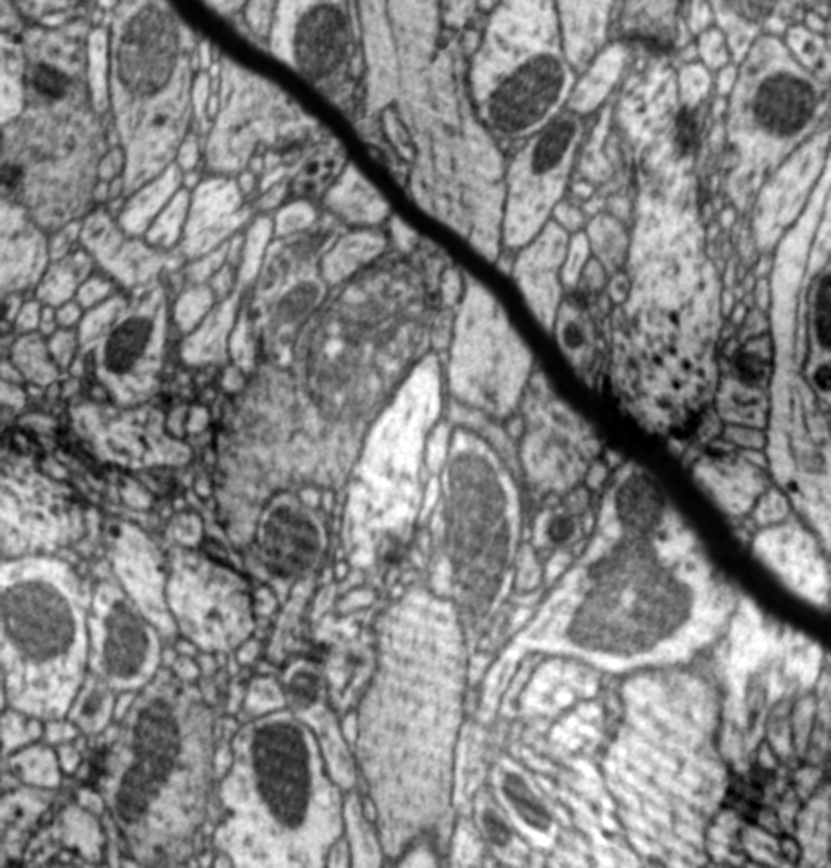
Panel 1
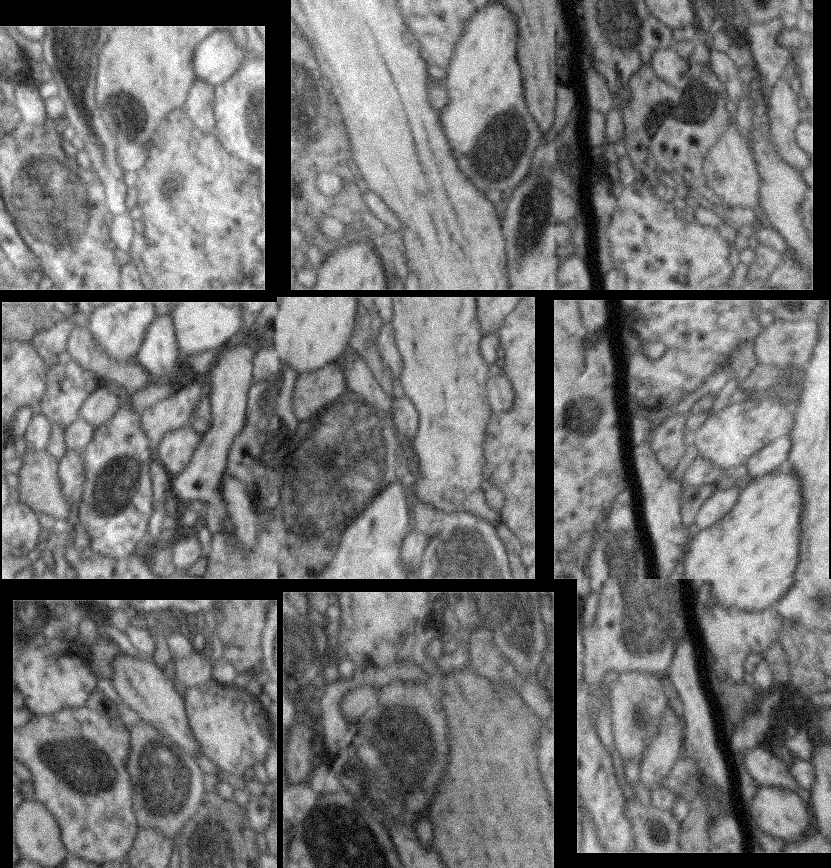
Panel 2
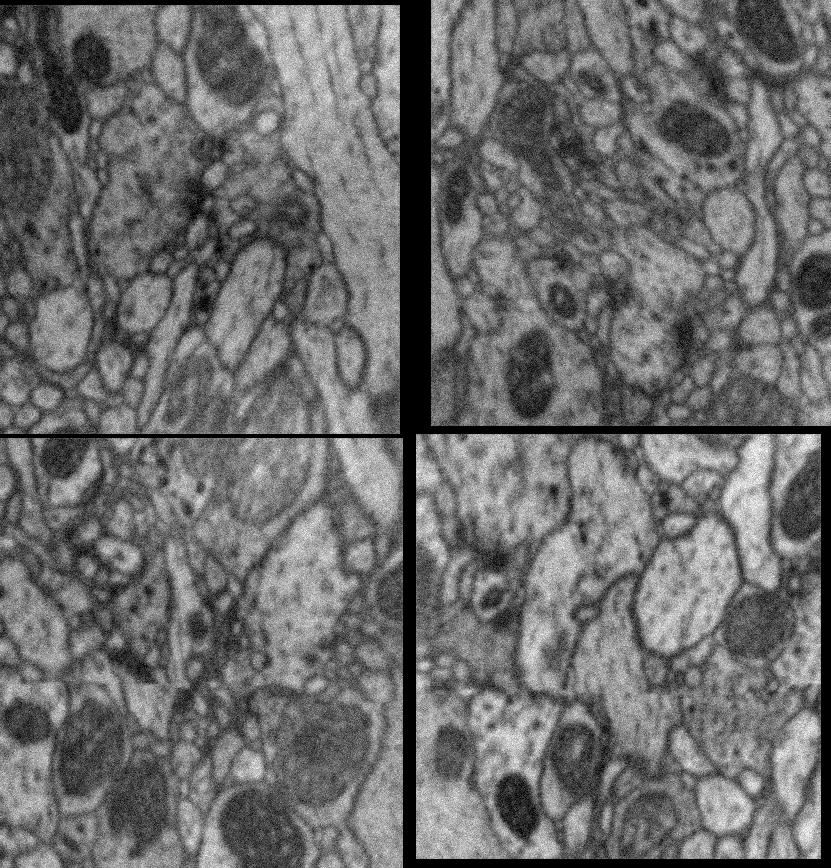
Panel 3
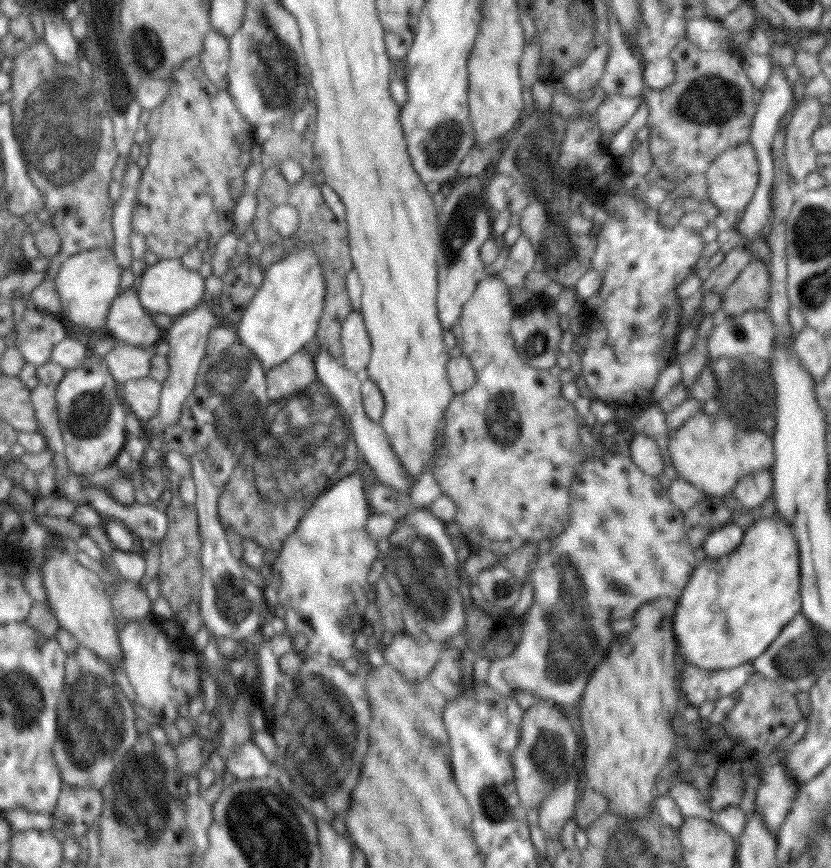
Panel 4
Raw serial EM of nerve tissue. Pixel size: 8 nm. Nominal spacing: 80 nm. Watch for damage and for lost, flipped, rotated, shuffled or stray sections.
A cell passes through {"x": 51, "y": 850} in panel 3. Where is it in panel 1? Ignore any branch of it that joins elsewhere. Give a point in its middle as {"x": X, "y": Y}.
{"x": 37, "y": 764}

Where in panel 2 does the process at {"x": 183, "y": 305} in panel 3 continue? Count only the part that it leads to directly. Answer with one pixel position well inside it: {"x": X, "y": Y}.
{"x": 200, "y": 481}

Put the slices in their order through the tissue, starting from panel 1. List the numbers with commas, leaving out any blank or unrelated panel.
1, 2, 4, 3

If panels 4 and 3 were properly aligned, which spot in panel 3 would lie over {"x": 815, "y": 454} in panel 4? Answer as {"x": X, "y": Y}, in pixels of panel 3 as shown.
{"x": 770, "y": 457}

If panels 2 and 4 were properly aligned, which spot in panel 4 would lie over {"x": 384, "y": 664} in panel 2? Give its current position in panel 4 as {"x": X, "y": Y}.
{"x": 320, "y": 629}

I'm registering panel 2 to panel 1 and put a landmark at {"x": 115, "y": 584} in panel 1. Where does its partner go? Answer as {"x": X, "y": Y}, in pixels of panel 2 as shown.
{"x": 144, "y": 726}

